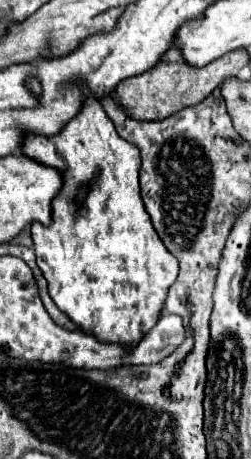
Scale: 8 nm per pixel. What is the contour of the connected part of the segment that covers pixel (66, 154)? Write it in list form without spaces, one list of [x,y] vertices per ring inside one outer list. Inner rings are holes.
[[[75,77],[71,83],[77,85],[83,95],[83,107],[79,113],[67,121],[57,135],[43,137],[25,133],[21,143],[25,157],[57,169],[63,177],[63,187],[51,205],[51,223],[41,225],[35,221],[31,225],[37,265],[47,279],[51,299],[73,323],[77,323],[81,331],[105,343],[129,347],[137,345],[137,341],[141,341],[141,337],[159,321],[159,311],[165,303],[167,289],[177,279],[179,263],[157,237],[149,213],[143,207],[143,199],[139,195],[139,149],[117,135],[111,119],[83,79]],[[79,189],[87,191],[81,201],[77,199]]]

